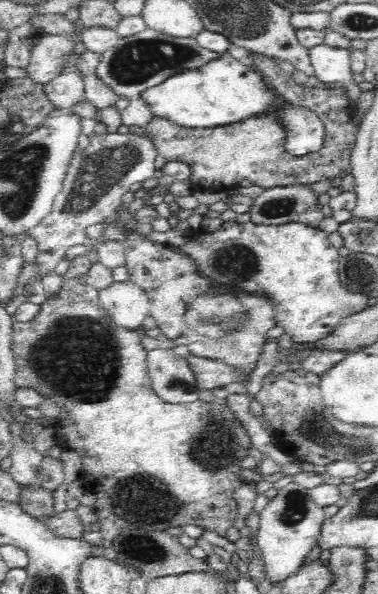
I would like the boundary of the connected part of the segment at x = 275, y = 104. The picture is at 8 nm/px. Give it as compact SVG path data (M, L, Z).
M226 53L202 71L176 75L141 97L148 102L155 118L190 129L232 126L246 119L273 119L284 130L287 152L297 158L315 154L325 144L325 126L320 117L309 108L284 99L280 91L272 88L239 54Z

